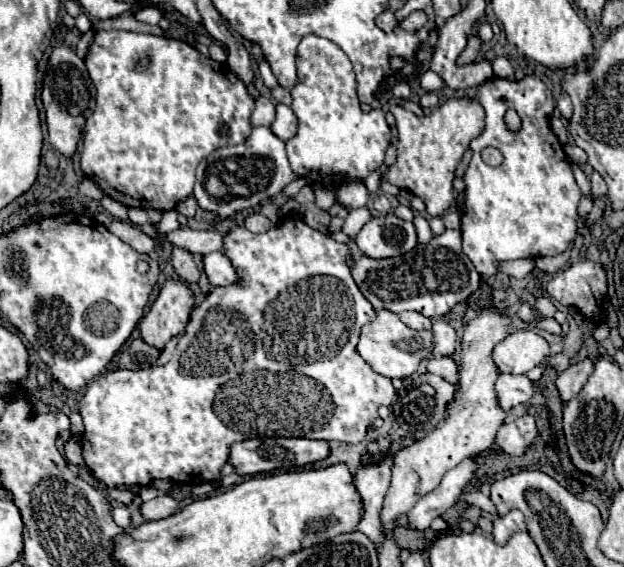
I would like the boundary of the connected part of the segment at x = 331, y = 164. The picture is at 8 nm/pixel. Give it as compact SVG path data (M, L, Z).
M307 36L301 40L297 50L297 72L299 72L299 86L291 90L293 104L299 118L299 130L295 138L287 142L287 156L295 170L295 174L313 178L315 182L343 182L343 180L365 180L369 172L379 168L385 158L385 150L391 144L391 128L385 122L383 110L371 110L365 114L359 108L357 90L355 90L355 72L351 70L349 58L335 46L331 40L319 36Z

